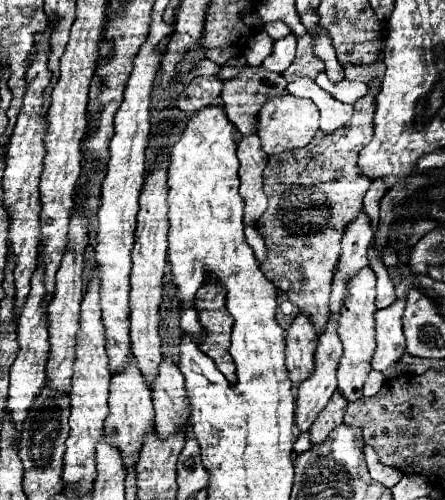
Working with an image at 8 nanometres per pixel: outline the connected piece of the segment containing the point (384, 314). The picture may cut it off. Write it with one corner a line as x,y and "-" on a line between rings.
403,282
397,286
397,302
389,308
375,312
375,330
377,330
377,350
371,360
373,370
385,372
397,366
405,354
405,336
401,328
401,316
405,308
405,294
409,284

